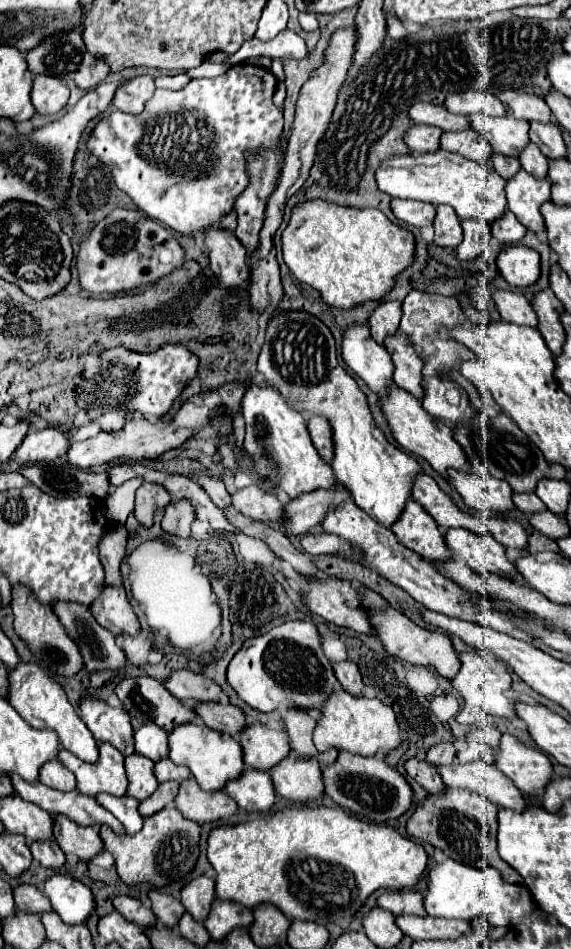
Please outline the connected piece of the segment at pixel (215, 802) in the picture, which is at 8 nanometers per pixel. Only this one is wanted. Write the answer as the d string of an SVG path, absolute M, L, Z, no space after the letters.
M185 779L179 783L179 793L173 799L175 807L185 815L185 819L205 823L205 821L229 821L237 813L237 803L221 791L201 791L195 779Z

